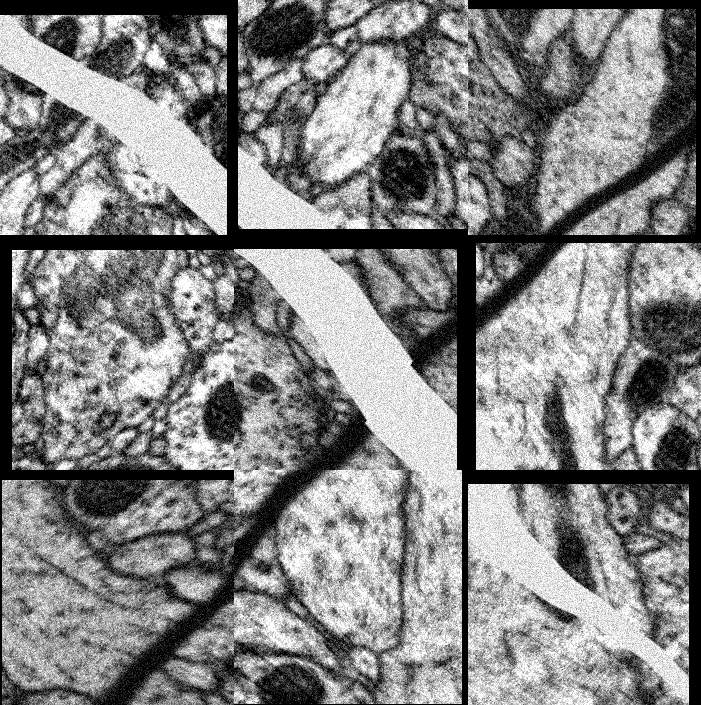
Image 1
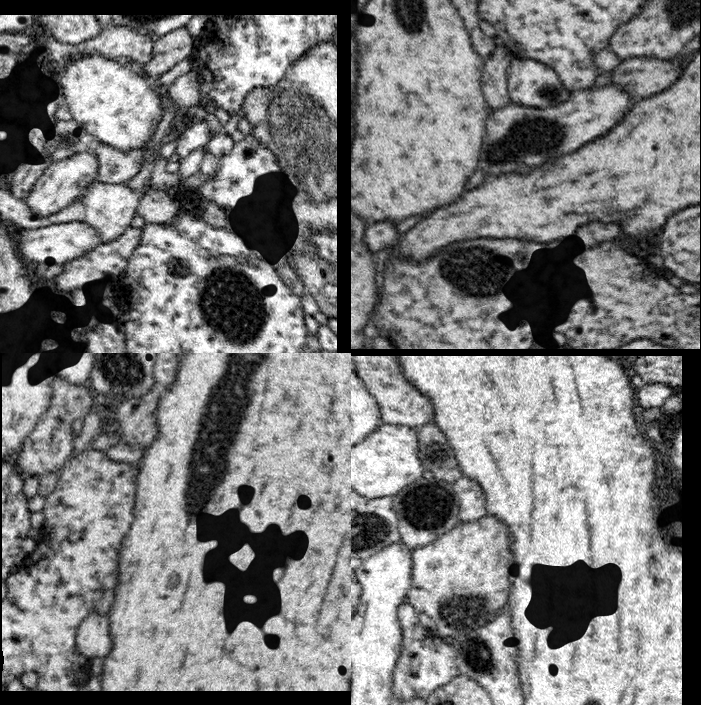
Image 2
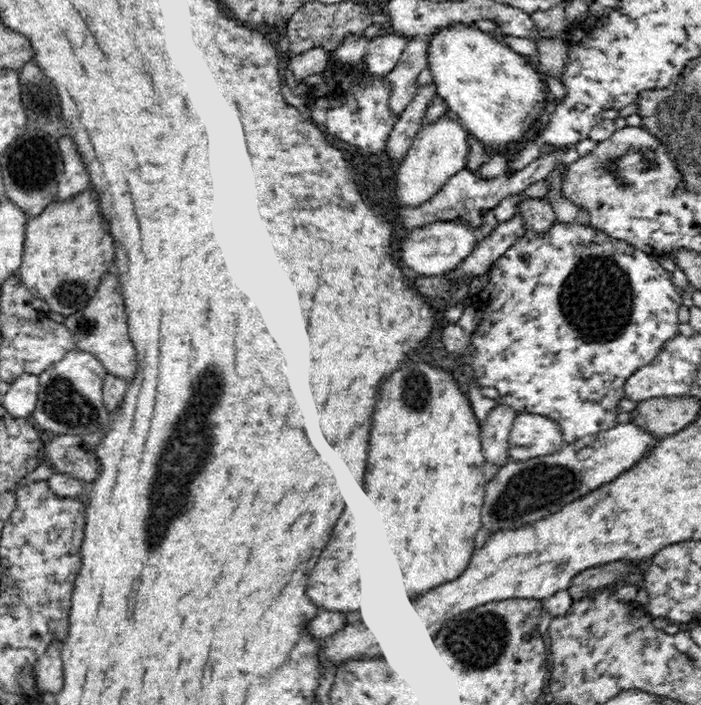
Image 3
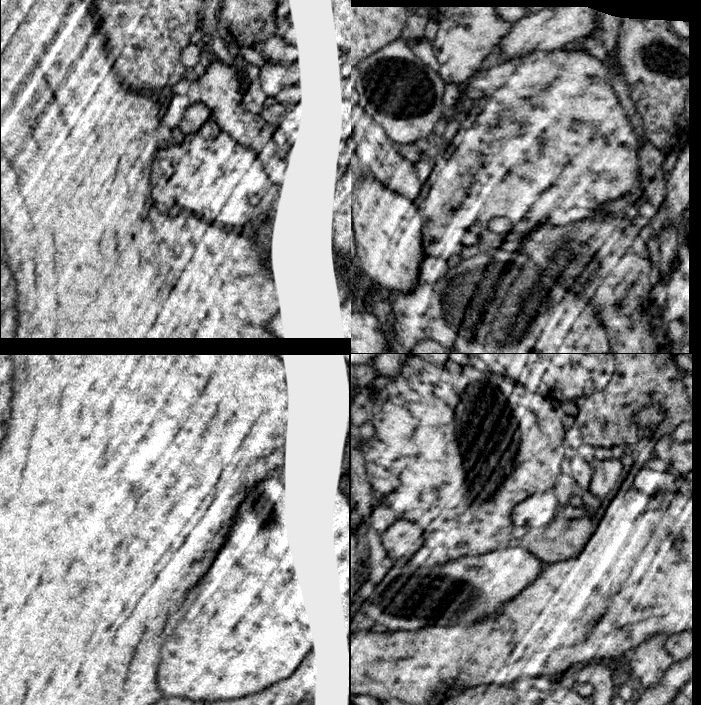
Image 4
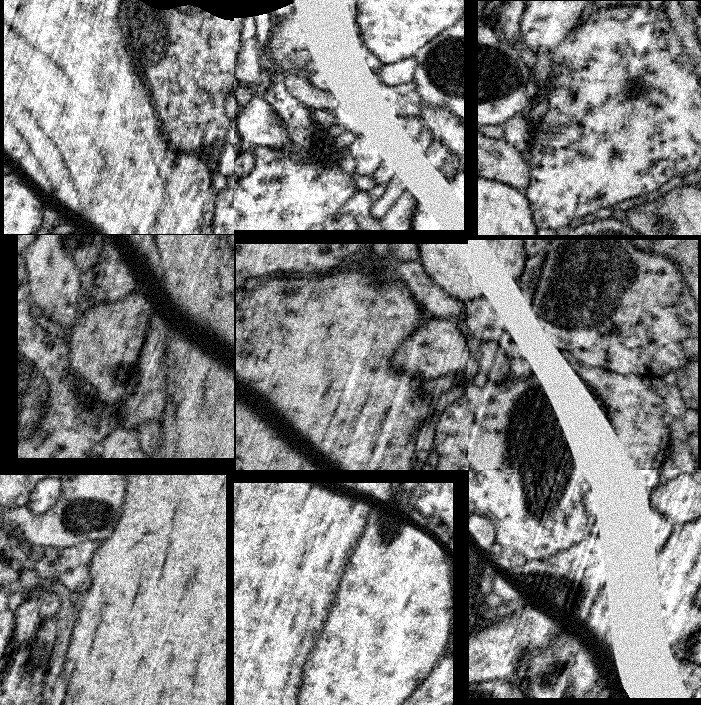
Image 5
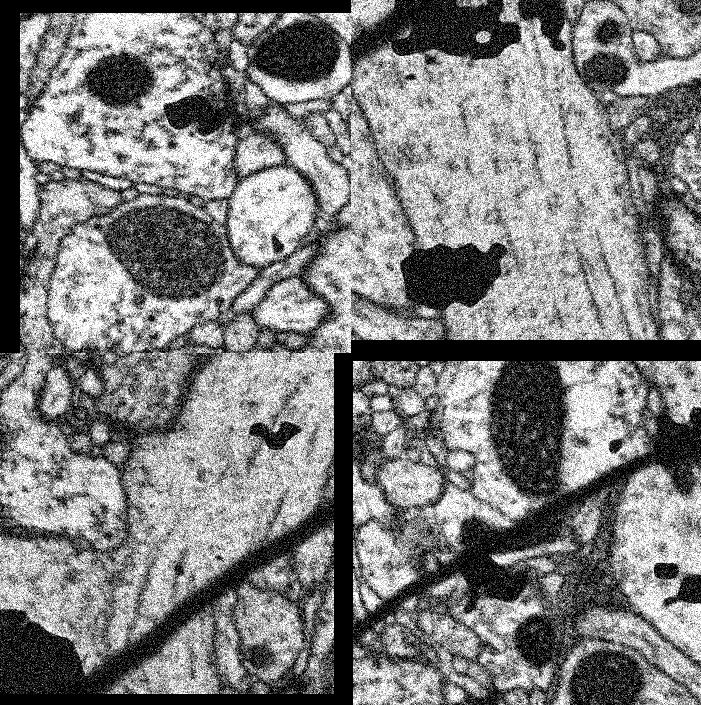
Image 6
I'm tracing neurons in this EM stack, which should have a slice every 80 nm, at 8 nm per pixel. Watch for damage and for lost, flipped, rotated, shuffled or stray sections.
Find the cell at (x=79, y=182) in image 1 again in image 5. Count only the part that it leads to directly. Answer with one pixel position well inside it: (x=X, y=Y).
(x=686, y=220)

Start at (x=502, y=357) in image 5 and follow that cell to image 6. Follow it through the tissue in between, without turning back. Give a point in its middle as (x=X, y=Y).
(x=239, y=338)

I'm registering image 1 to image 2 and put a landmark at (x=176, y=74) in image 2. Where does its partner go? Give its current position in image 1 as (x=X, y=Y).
(x=270, y=125)

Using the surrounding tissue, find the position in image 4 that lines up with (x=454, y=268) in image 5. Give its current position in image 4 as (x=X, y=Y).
(x=383, y=263)

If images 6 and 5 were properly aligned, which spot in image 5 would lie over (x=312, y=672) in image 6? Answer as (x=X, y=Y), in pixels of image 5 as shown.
(x=64, y=392)

